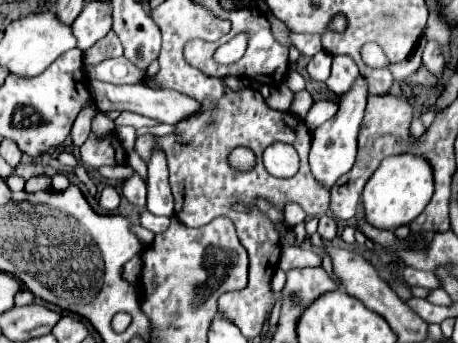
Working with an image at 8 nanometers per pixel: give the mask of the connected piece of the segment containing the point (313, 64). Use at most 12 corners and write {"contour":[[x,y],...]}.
{"contour":[[317,52],[307,64],[313,80],[327,80],[329,56]]}

